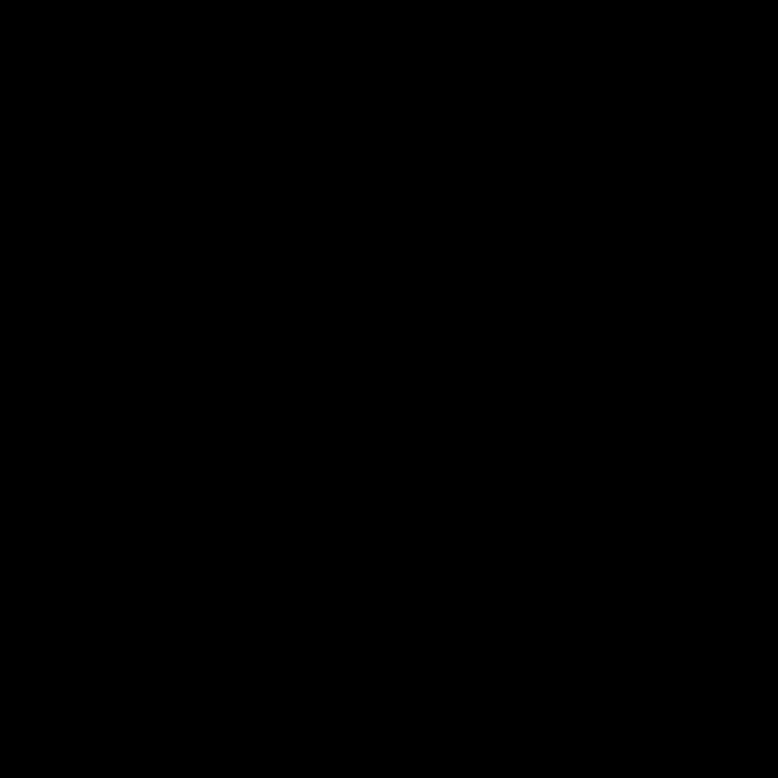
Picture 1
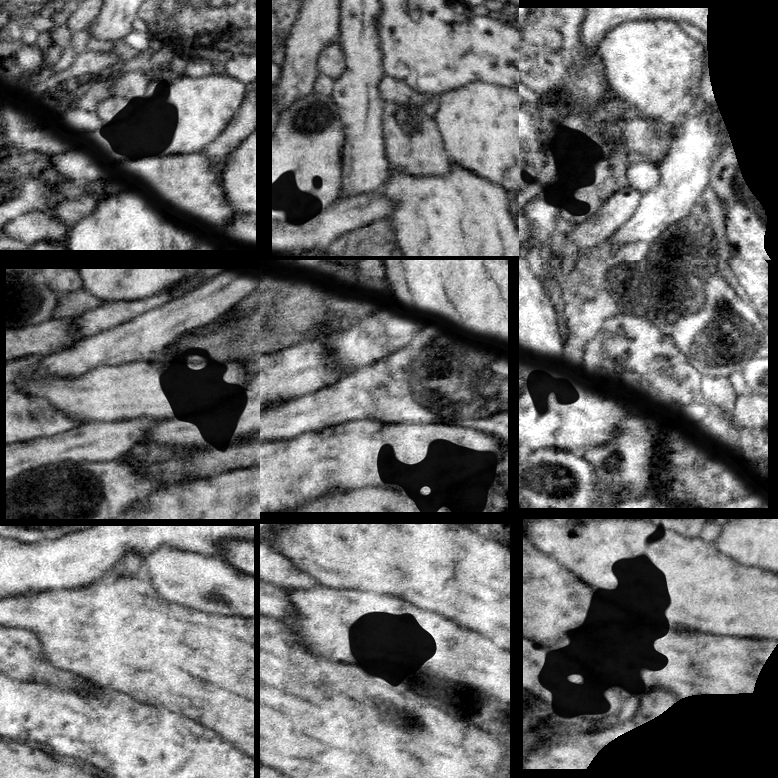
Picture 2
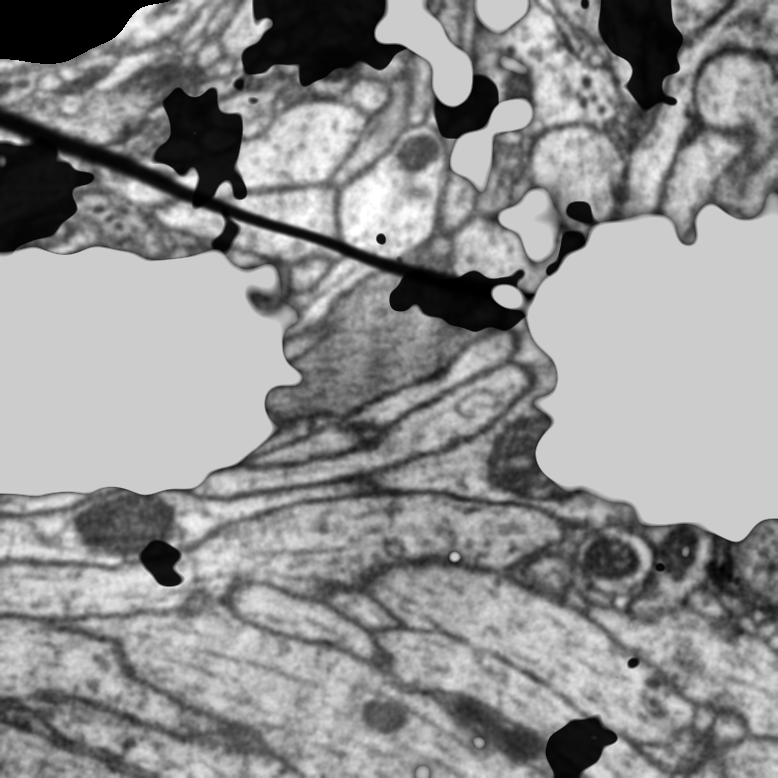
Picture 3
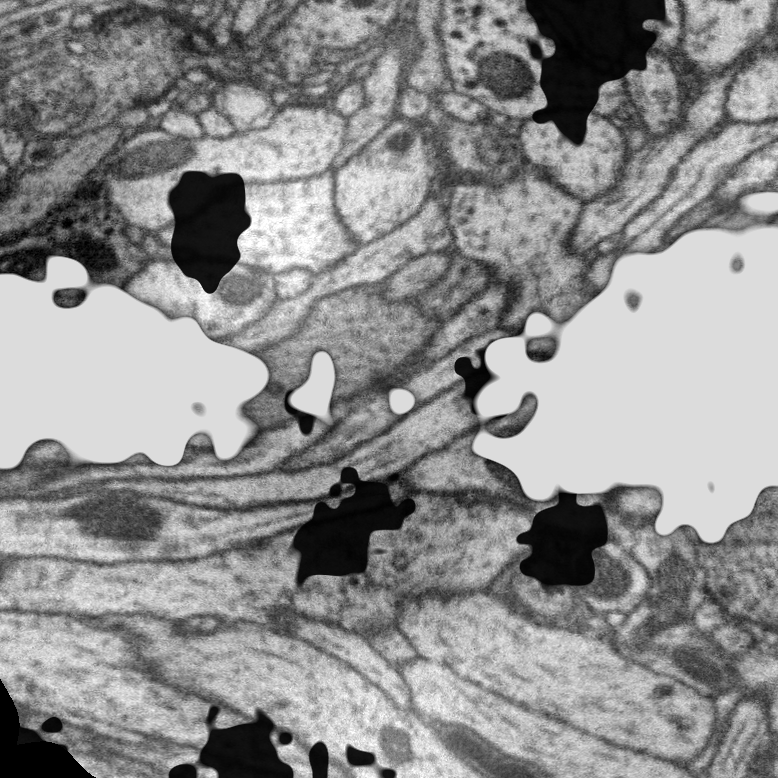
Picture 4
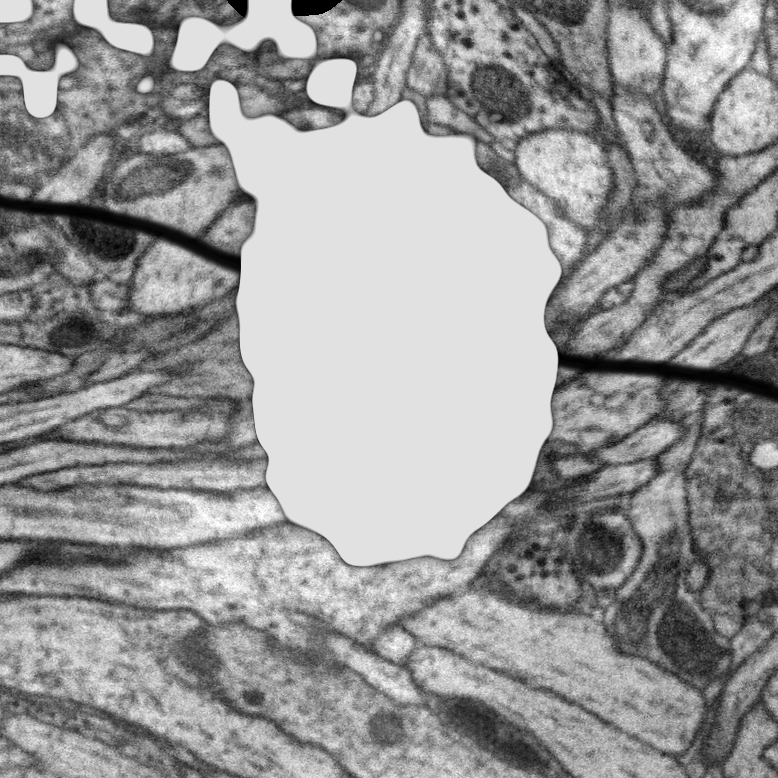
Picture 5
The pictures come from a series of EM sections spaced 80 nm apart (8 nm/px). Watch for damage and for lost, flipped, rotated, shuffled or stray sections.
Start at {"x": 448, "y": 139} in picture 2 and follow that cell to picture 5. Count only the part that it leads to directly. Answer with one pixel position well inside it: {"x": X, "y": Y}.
{"x": 573, "y": 169}

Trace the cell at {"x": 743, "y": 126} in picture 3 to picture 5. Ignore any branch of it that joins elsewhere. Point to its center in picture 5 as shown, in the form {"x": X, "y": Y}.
{"x": 754, "y": 110}

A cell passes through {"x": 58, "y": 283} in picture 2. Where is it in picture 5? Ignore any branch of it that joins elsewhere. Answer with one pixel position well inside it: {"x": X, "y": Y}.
{"x": 105, "y": 296}

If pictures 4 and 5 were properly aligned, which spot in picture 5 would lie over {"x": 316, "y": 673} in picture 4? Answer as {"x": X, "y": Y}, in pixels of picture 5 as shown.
{"x": 290, "y": 664}

